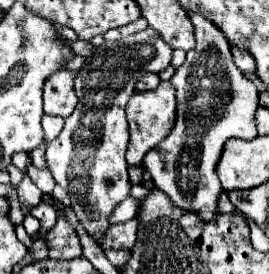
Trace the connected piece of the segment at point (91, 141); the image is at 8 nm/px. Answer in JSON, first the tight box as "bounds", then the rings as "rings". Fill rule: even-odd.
{"bounds":[47,27,173,243],"rings":[[[151,27],[129,35],[119,43],[97,47],[93,55],[85,59],[75,79],[75,91],[79,97],[75,111],[65,119],[63,131],[47,145],[47,169],[55,183],[69,191],[71,209],[95,243],[101,243],[105,231],[111,227],[109,217],[131,191],[125,163],[125,149],[129,143],[125,105],[133,95],[137,79],[147,71],[163,71],[171,63],[171,53],[173,49],[163,41],[159,31]],[[81,177],[89,177],[89,189],[85,193],[81,193]]]}

